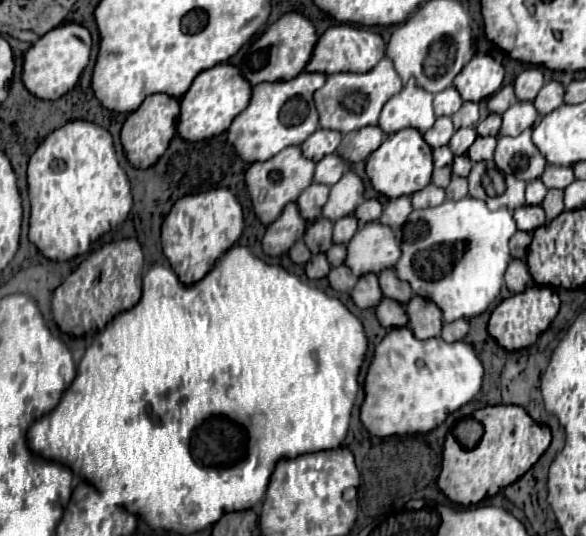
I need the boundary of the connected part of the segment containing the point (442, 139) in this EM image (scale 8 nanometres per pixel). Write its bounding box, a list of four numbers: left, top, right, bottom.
[425,117,455,149]

